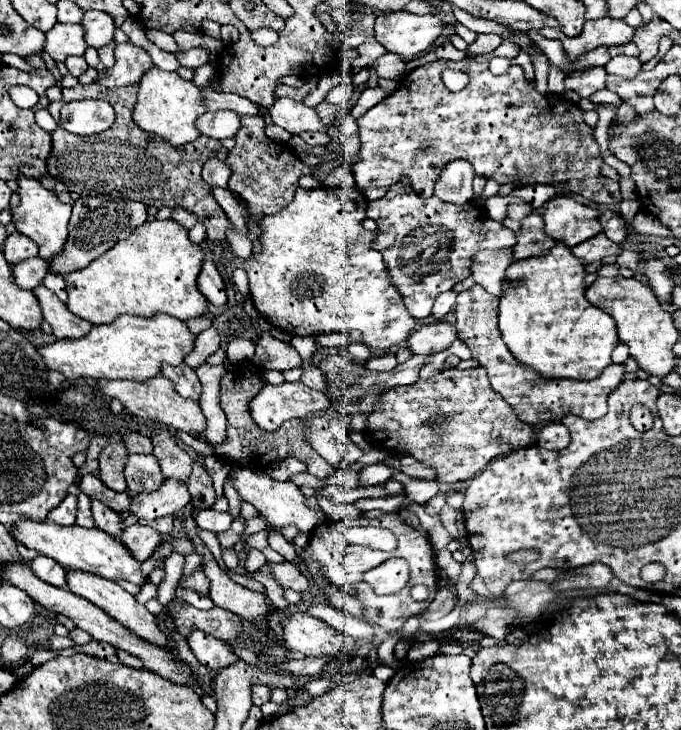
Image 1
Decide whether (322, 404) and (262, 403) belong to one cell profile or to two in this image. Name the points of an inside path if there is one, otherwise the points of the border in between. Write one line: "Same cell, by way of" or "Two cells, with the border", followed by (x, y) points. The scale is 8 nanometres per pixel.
Same cell, by way of (291, 403), (262, 402)

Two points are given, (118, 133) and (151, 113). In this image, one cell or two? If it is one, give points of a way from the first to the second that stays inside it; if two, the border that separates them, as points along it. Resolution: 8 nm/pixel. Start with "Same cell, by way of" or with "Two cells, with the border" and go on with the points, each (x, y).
Two cells, with the border (139, 84), (138, 98), (133, 110), (133, 118), (136, 125), (139, 125), (144, 131), (156, 133), (156, 135), (167, 139), (172, 145), (176, 145)

